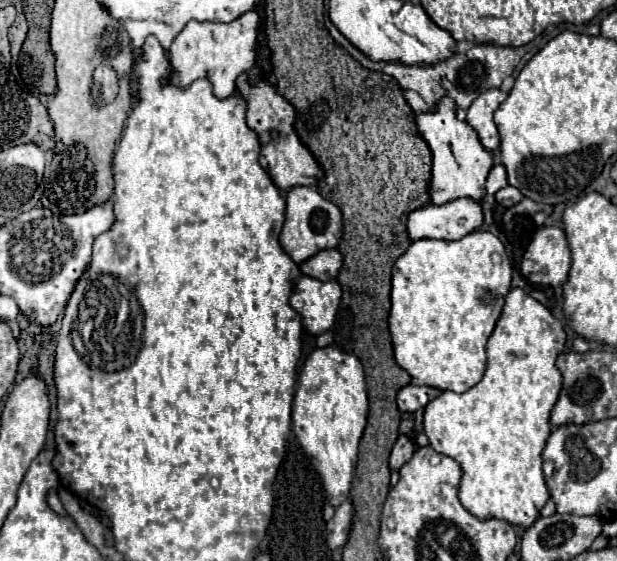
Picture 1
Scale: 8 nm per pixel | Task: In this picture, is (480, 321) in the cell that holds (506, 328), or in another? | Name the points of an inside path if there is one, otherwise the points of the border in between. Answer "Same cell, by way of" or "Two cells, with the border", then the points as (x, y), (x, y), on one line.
Two cells, with the border (441, 391), (452, 390), (452, 392), (464, 393), (480, 382), (486, 371), (486, 344), (502, 315), (506, 296), (511, 288)

